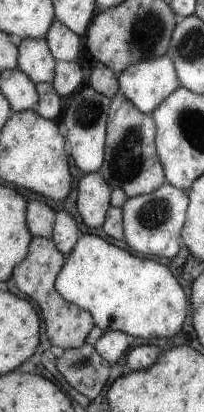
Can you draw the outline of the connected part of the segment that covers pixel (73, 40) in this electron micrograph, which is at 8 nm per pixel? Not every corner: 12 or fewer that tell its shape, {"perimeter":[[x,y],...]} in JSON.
{"perimeter":[[54,20],[45,39],[58,61],[78,60],[80,38]]}

